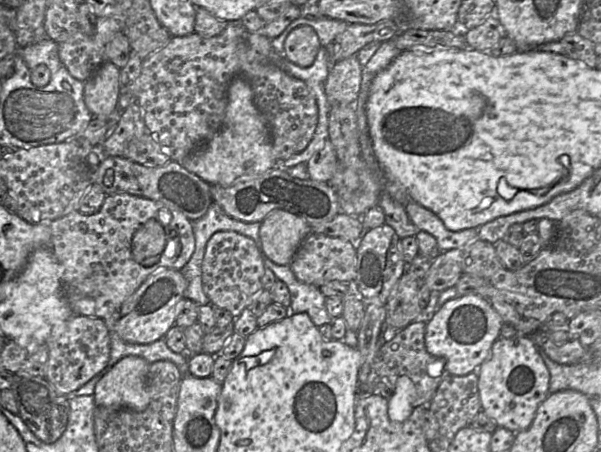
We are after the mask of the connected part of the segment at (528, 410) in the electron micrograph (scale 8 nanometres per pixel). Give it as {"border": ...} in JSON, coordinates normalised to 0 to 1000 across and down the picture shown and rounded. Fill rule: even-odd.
{"border":[[[877,741],[829,748],[792,825],[800,909],[829,945],[855,958],[872,954],[885,938],[897,896],[915,872],[913,819]]]}

